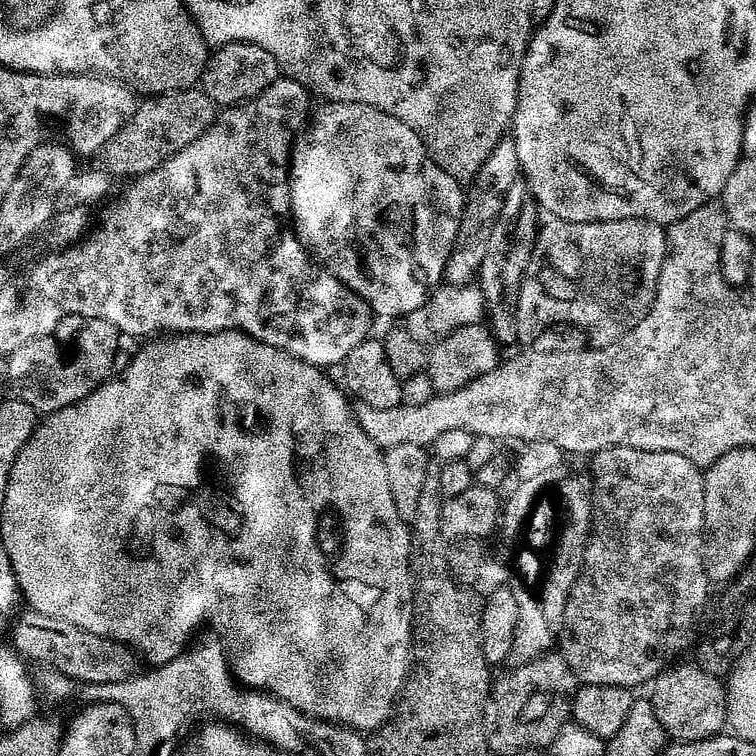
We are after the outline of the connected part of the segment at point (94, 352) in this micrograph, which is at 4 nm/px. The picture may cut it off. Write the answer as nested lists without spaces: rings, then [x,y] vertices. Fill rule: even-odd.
[[[102,320],[90,323],[80,335],[76,357],[64,362],[60,354],[59,343],[51,345],[38,353],[39,369],[44,372],[46,382],[47,411],[61,411],[65,408],[77,407],[94,392],[97,392],[105,383],[110,382],[115,375],[114,368],[118,358],[118,348],[122,341],[122,334],[116,327],[110,327]]]

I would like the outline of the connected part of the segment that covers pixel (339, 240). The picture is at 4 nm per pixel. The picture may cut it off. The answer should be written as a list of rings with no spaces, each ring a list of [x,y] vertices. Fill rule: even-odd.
[[[328,102],[323,105],[325,108],[316,116],[316,121],[312,124],[312,129],[305,131],[296,141],[292,160],[290,163],[290,183],[292,185],[292,214],[294,221],[294,231],[300,244],[307,250],[309,256],[325,268],[338,282],[342,282],[355,296],[361,298],[371,308],[373,317],[384,320],[403,321],[408,316],[414,314],[426,299],[426,290],[424,292],[425,281],[416,277],[418,271],[417,265],[413,261],[413,252],[417,245],[417,240],[440,240],[436,236],[436,192],[432,192],[432,182],[442,182],[446,179],[443,170],[432,161],[432,156],[428,153],[427,146],[422,142],[410,126],[398,122],[390,114],[386,114],[377,108],[371,108],[365,104],[337,104]]]

